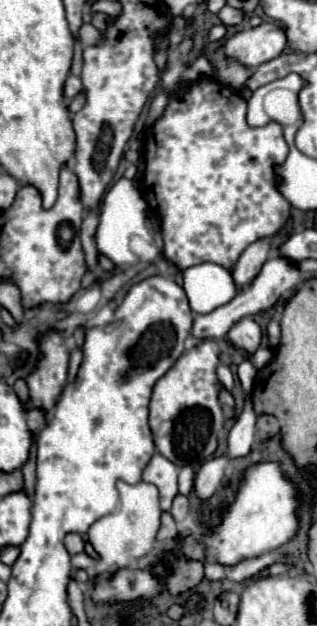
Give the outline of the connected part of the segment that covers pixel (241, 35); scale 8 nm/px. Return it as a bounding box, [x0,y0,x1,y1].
[218,23,286,69]

